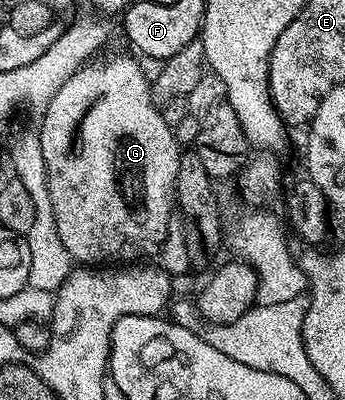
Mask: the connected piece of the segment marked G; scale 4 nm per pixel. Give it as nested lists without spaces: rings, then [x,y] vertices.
[[[135,55],[132,56],[112,56],[109,60],[96,58],[85,64],[63,83],[58,94],[51,99],[45,120],[42,122],[42,153],[46,164],[46,182],[49,184],[50,203],[53,206],[53,222],[57,226],[63,246],[69,251],[71,259],[80,266],[112,266],[117,262],[140,262],[145,258],[156,258],[152,256],[159,254],[160,247],[163,246],[164,239],[168,236],[168,227],[172,224],[172,212],[174,216],[176,179],[182,145],[176,139],[173,128],[164,121],[163,111],[152,101],[149,73],[144,73],[140,69],[139,62],[141,61]]]

